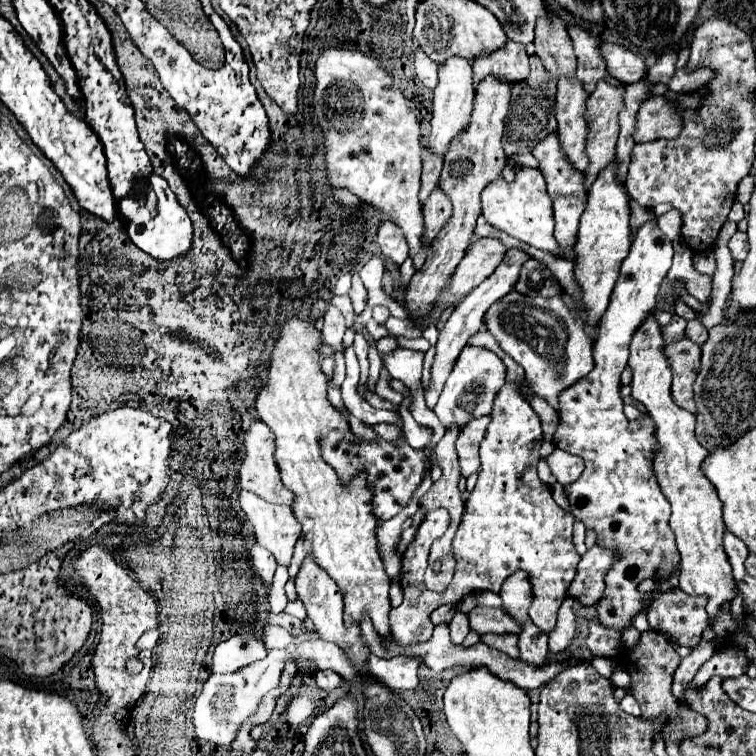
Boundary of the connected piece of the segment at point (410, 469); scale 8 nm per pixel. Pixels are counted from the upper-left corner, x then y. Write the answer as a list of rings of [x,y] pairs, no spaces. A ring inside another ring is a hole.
[[[330,431],[328,437],[322,441],[322,455],[326,463],[330,463],[346,483],[354,477],[354,473],[358,473],[360,469],[366,469],[368,483],[374,483],[374,499],[372,499],[374,517],[382,521],[392,519],[396,513],[400,513],[406,507],[418,483],[422,481],[422,475],[426,469],[426,453],[422,449],[414,451],[406,441],[392,445],[380,439],[380,443],[358,441],[356,445],[350,445],[342,441],[342,435],[338,431]]]

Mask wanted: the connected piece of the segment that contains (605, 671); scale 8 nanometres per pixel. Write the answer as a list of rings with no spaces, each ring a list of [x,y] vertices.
[[[594,657],[594,659],[592,659],[592,667],[598,671],[598,675],[600,675],[600,677],[610,679],[610,675],[612,675],[612,659]]]

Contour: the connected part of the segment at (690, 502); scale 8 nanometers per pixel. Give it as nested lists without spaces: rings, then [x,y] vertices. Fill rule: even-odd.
[[[650,315],[644,321],[644,325],[634,333],[630,345],[628,367],[632,367],[634,371],[630,387],[632,387],[632,397],[644,403],[648,415],[654,419],[656,439],[662,445],[660,453],[656,453],[654,459],[654,471],[662,493],[672,505],[670,527],[676,535],[678,551],[682,557],[678,587],[686,595],[706,595],[708,597],[706,613],[710,615],[710,621],[714,621],[714,617],[718,617],[718,613],[722,611],[722,605],[732,603],[732,599],[738,595],[738,587],[722,545],[722,535],[724,535],[722,503],[718,499],[714,485],[706,479],[700,467],[702,461],[708,457],[708,451],[696,441],[694,435],[696,417],[672,401],[670,395],[672,371],[662,347],[664,347],[664,339],[660,335],[660,325]]]

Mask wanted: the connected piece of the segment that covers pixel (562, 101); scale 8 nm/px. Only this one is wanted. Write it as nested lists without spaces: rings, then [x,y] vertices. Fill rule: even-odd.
[[[560,79],[556,93],[556,121],[558,121],[558,139],[562,153],[574,165],[574,169],[584,171],[588,167],[586,159],[586,97],[582,83],[576,79]]]

